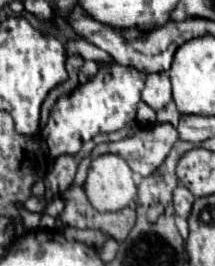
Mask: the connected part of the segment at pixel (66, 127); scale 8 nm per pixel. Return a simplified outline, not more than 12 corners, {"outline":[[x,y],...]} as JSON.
{"outline":[[102,64],[54,104],[48,158],[134,122],[144,78]]}

